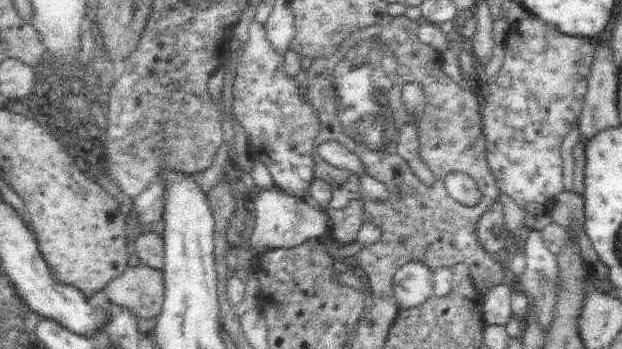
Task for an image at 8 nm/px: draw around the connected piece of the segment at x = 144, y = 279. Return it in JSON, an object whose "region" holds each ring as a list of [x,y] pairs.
{"region":[[[140,263],[128,266],[103,290],[113,308],[125,307],[139,319],[158,317],[164,303],[164,274],[152,266]]]}

